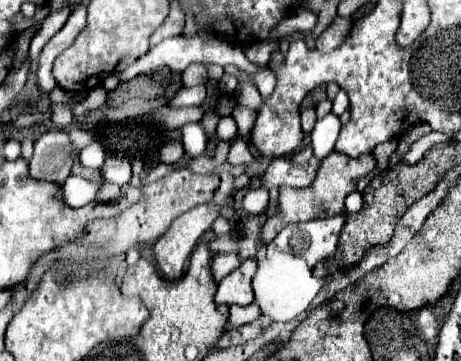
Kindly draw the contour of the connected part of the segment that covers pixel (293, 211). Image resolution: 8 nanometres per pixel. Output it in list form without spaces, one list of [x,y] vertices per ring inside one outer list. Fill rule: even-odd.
[[[340,152],[328,154],[322,160],[314,182],[308,188],[286,188],[286,186],[280,188],[280,198],[278,198],[280,212],[276,216],[266,218],[266,222],[262,226],[262,234],[260,234],[262,242],[268,244],[288,224],[298,224],[298,222],[306,222],[312,218],[330,218],[330,216],[342,214],[344,212],[344,198],[350,192],[354,192],[356,182],[360,178],[364,178],[366,174],[370,174],[374,168],[376,168],[376,160],[374,160],[372,153],[363,154],[356,159],[340,154]],[[358,168],[360,168],[360,174],[356,174]]]

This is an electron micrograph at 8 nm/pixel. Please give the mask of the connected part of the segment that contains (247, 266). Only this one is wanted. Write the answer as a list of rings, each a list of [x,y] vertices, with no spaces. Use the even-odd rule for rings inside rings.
[[[246,258],[234,272],[230,272],[226,278],[218,282],[216,290],[216,304],[238,304],[238,306],[248,306],[254,302],[254,292],[252,292],[252,278],[256,272],[256,260]]]

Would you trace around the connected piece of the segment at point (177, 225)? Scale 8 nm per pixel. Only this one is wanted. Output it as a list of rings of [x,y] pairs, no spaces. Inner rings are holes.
[[[200,204],[178,216],[164,232],[164,236],[160,236],[154,244],[156,268],[166,278],[178,280],[184,274],[184,262],[218,216],[220,206],[216,204]]]

